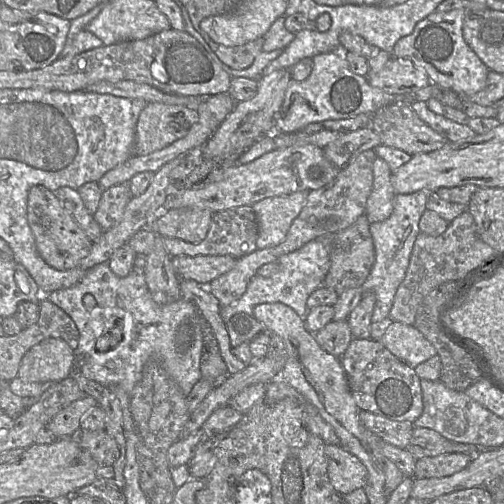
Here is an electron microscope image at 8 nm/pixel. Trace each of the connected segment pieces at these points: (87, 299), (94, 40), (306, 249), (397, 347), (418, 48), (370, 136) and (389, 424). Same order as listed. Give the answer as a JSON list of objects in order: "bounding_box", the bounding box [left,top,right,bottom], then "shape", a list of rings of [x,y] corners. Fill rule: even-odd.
[{"bounding_box":[43,257,203,396],"shape":[[[138,257],[132,272],[126,277],[118,277],[111,271],[108,261],[103,262],[86,271],[83,279],[74,286],[58,289],[43,296],[64,310],[75,322],[79,331],[79,344],[74,351],[75,356],[80,354],[84,357],[84,364],[81,367],[84,377],[104,386],[118,385],[131,394],[134,386],[141,379],[145,363],[149,360],[156,360],[187,396],[202,378],[200,362],[203,335],[199,326],[199,311],[192,302],[182,296],[165,305],[156,303],[146,284],[143,267],[144,257]],[[183,320],[190,320],[194,323],[194,339],[188,350],[179,351],[176,346],[176,330]]]},{"bounding_box":[59,2,107,58],"shape":[[[102,2],[86,14],[70,21],[67,39],[59,58],[72,57],[104,45],[102,40],[86,30],[86,26],[101,12],[106,4],[107,2]]]},{"bounding_box":[220,238,330,324],"shape":[[[316,238],[298,250],[282,255],[278,260],[279,268],[273,275],[263,277],[255,275],[247,285],[246,291],[235,302],[220,307],[220,316],[226,324],[237,313],[253,316],[253,309],[262,303],[280,302],[291,307],[298,316],[304,318],[308,308],[306,301],[309,295],[323,285],[330,268],[330,255],[327,238]]]},{"bounding_box":[379,321,438,368],"shape":[[[392,321],[379,341],[412,368],[438,354],[434,345],[414,325],[400,321]]]},{"bounding_box":[392,8,490,96],"shape":[[[458,8],[448,12],[432,12],[416,24],[411,34],[398,40],[392,57],[411,61],[427,72],[433,84],[451,89],[460,96],[480,92],[486,86],[490,70],[464,39],[463,22],[466,11],[465,8]]]},{"bounding_box":[323,125,381,169],"shape":[[[369,125],[343,133],[323,150],[327,159],[341,169],[361,152],[374,149],[381,144],[380,136]]]},{"bounding_box":[358,410,414,448],"shape":[[[359,410],[358,418],[361,424],[383,441],[399,448],[406,448],[410,443],[414,423],[398,421],[371,412]]]}]

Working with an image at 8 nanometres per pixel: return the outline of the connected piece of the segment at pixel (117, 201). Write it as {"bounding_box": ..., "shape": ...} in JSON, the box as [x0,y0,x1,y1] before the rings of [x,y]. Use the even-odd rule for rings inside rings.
{"bounding_box":[93,184,131,231],"shape":[[[119,184],[103,191],[93,217],[104,231],[119,222],[131,197],[128,184]]]}

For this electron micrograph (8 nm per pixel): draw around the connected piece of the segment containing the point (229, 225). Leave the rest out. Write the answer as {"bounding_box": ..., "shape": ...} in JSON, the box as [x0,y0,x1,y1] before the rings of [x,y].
{"bounding_box":[164,205,258,259],"shape":[[[243,205],[214,212],[208,233],[199,243],[189,243],[178,238],[164,238],[164,246],[171,257],[179,255],[230,255],[236,259],[257,249],[258,222],[253,207]]]}

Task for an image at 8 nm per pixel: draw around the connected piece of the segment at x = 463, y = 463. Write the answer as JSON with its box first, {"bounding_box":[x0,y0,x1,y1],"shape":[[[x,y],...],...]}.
{"bounding_box":[414,452,471,478],"shape":[[[461,452],[421,457],[416,461],[414,477],[441,478],[450,476],[465,468],[471,460],[471,455]]]}

